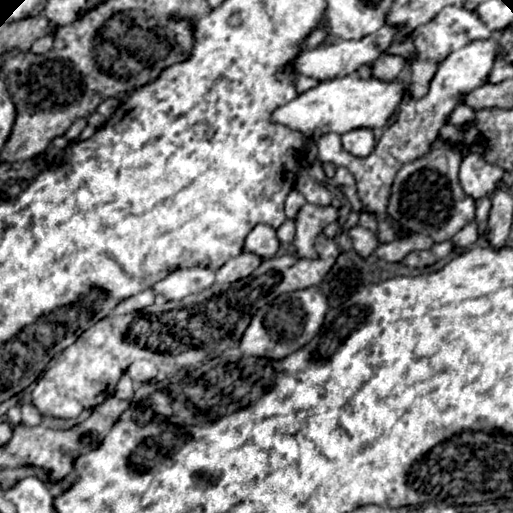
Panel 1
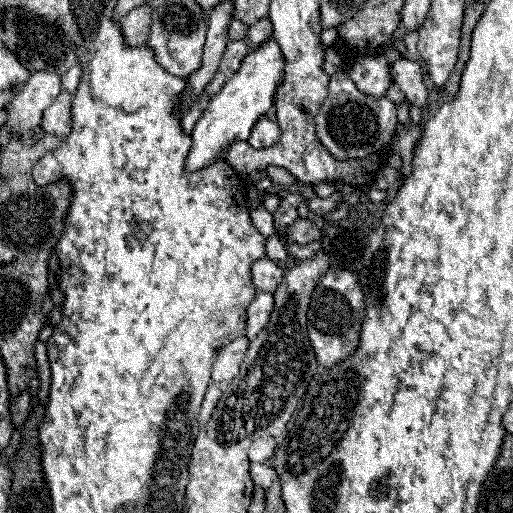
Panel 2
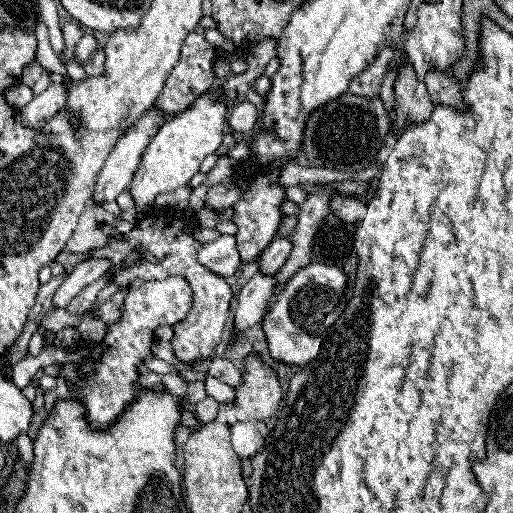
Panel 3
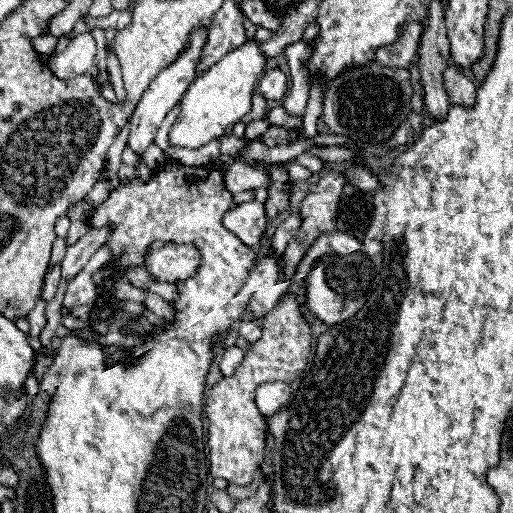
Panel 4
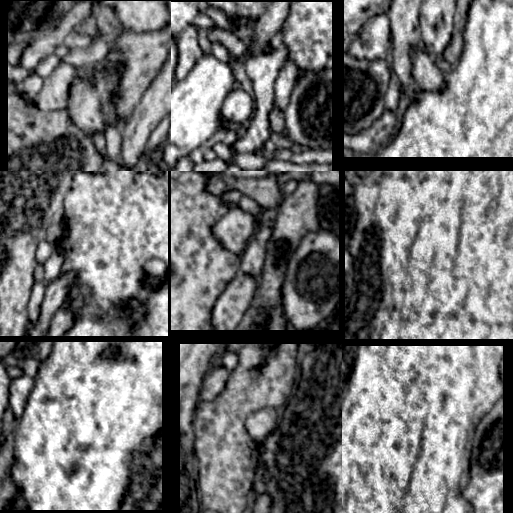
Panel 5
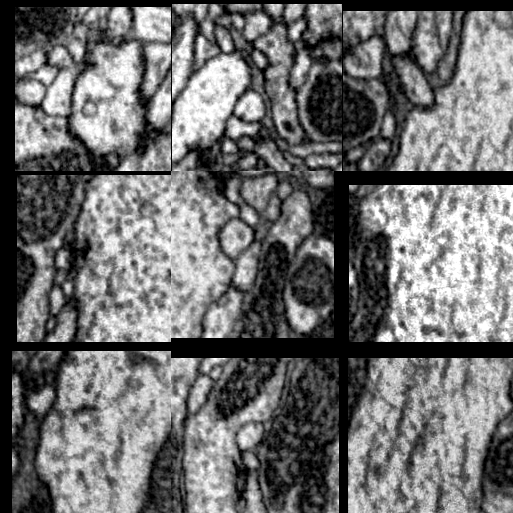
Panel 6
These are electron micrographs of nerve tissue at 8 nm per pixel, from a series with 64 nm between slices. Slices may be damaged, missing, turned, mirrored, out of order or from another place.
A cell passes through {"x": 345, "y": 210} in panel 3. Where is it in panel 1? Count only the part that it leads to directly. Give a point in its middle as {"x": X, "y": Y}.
{"x": 363, "y": 242}

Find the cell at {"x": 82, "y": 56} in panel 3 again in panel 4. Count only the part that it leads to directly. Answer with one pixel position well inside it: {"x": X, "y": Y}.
{"x": 123, "y": 0}

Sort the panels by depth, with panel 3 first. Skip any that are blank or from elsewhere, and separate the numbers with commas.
3, 4, 5, 6, 1, 2

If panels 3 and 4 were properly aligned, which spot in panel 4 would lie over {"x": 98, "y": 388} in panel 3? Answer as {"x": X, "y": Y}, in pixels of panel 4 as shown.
{"x": 109, "y": 345}

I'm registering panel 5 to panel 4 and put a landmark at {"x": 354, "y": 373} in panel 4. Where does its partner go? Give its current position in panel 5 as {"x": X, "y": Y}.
{"x": 340, "y": 395}

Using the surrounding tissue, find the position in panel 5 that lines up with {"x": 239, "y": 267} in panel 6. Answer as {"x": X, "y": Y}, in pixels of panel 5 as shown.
{"x": 244, "y": 259}

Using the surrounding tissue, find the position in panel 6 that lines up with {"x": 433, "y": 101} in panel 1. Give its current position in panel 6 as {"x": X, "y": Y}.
{"x": 275, "y": 25}

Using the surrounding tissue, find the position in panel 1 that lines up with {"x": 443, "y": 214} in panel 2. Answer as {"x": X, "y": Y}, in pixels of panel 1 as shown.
{"x": 437, "y": 321}

